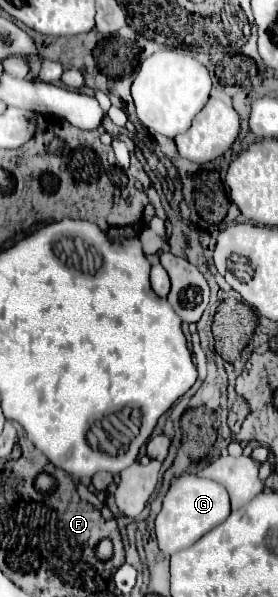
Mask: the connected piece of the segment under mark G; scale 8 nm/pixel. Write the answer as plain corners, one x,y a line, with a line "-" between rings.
184,474
170,484
162,500
162,510
156,516
158,548
166,554
174,554
182,548
188,548
208,530
212,530
224,518
228,518
228,514
230,514
230,498
222,484
214,480
198,478
194,474

